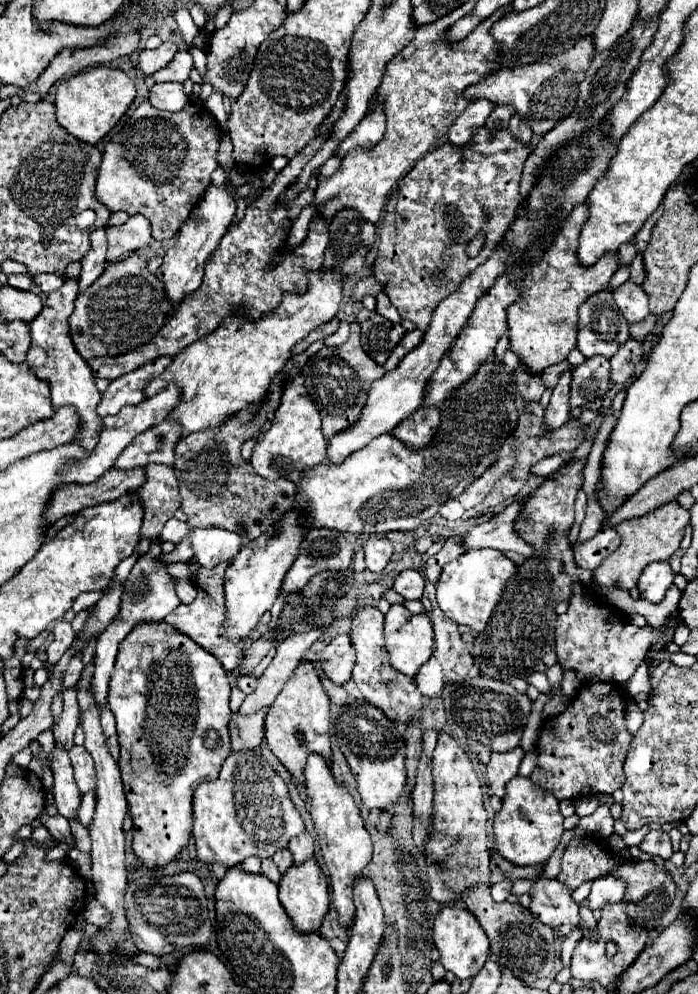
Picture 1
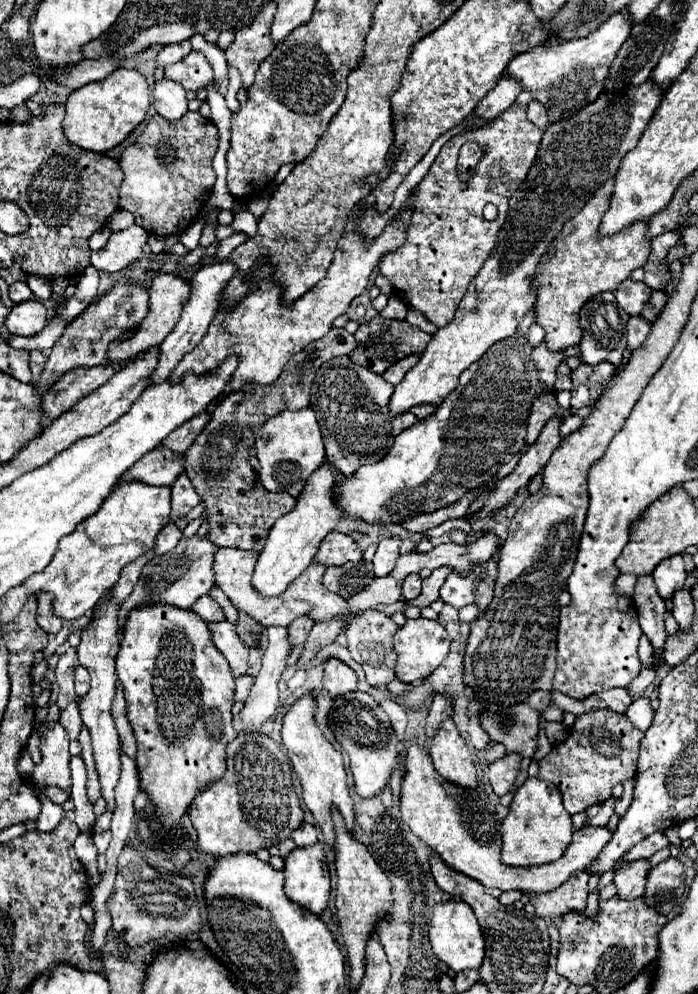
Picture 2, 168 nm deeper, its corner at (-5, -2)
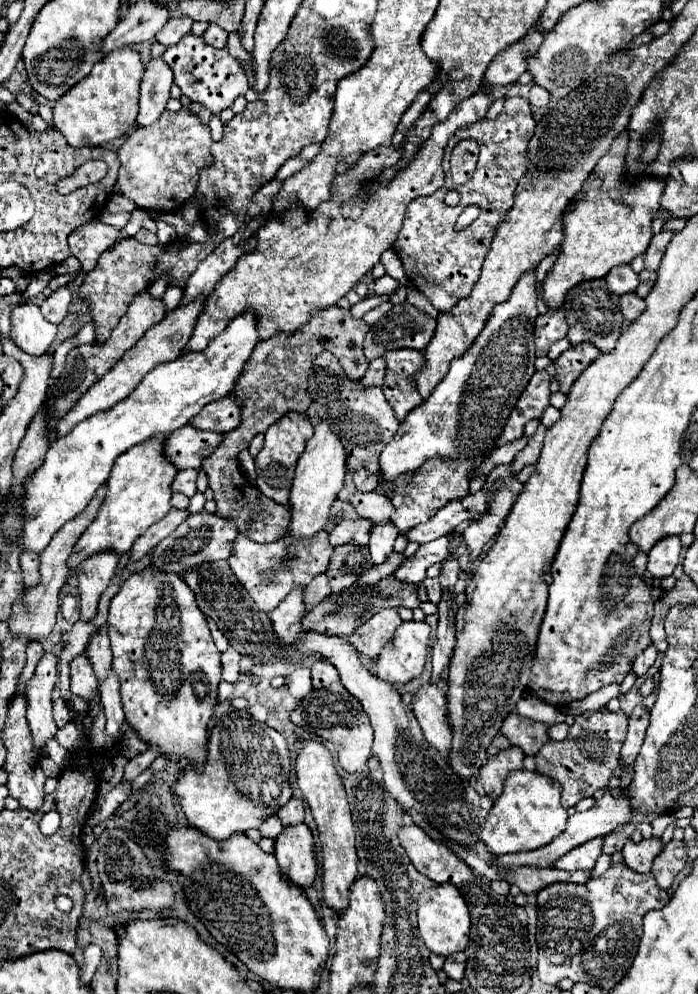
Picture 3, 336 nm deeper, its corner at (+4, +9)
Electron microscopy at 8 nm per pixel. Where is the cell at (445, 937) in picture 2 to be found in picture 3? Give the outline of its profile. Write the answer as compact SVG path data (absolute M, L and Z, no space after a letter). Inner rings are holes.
M450 883L434 885L418 897L418 931L426 947L436 955L448 957L452 953L466 949L468 931L470 931L470 913L462 895L454 885Z

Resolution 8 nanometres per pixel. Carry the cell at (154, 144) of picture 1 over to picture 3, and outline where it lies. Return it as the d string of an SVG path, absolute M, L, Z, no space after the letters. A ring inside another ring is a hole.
M184 107L176 113L166 109L160 117L160 123L148 129L134 129L118 149L120 171L116 187L142 209L152 209L154 213L174 213L196 195L200 169L212 165L214 159L210 145L210 129L198 115Z

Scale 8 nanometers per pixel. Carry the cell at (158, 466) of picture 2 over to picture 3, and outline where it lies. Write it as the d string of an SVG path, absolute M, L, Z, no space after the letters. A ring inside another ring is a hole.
M180 427L176 433L170 433L164 441L164 455L178 469L200 469L204 457L220 443L220 433L198 431L194 427Z

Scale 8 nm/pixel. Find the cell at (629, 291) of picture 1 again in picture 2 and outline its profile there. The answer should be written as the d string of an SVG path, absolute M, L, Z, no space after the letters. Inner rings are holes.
M623 280L619 284L619 288L615 290L615 298L619 302L619 306L629 314L641 314L643 306L649 302L651 296L651 288L645 286L643 282L635 282L635 280Z

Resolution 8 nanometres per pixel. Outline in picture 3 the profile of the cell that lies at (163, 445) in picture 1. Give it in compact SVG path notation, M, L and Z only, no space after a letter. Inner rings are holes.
M224 397L220 401L208 403L188 425L200 431L216 431L226 433L234 429L240 423L240 409L238 403L230 397Z

